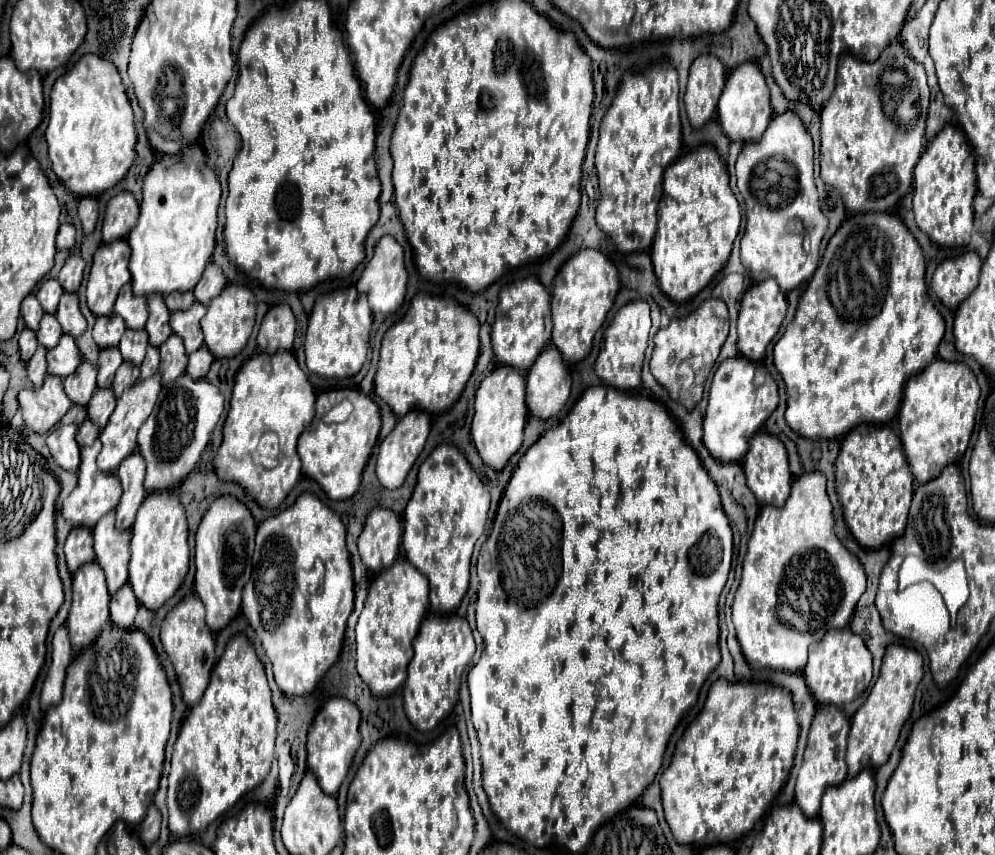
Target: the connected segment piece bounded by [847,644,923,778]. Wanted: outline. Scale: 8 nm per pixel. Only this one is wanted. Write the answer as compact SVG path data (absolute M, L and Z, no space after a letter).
M887 646L883 656L881 674L871 688L865 704L855 712L849 732L849 746L847 746L847 766L849 766L849 778L857 776L865 768L877 770L883 766L897 742L897 736L905 724L905 720L911 714L915 690L923 678L923 658L917 650L905 648L905 646Z

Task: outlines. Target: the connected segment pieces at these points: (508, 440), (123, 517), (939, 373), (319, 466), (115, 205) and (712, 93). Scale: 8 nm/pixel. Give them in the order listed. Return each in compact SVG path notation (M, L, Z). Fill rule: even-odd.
M497 366L491 370L479 384L475 392L475 414L471 422L471 438L473 444L483 458L495 470L501 470L509 456L521 448L523 442L523 426L527 420L527 406L525 406L525 378L517 368Z
M133 452L133 456L127 456L117 470L117 476L123 486L123 496L117 506L117 528L129 530L135 522L135 514L139 504L145 500L147 492L143 488L145 480L145 460L141 460L141 452Z
M941 358L933 360L933 364L925 368L925 372L919 372L917 376L913 376L913 380L909 380L909 384L905 384L905 396L899 408L899 436L903 442L909 468L919 484L925 484L937 478L947 464L957 462L965 454L969 446L969 438L973 434L973 426L975 426L977 400L979 400L979 384L971 368L965 364L945 362Z
M337 388L337 390L329 390L325 394L329 394L333 398L333 404L347 398L353 404L353 414L349 416L347 422L333 424L336 422L336 412L328 411L323 417L323 421L331 426L319 426L321 420L317 418L313 422L313 426L309 426L301 432L297 452L299 452L301 464L303 464L303 474L317 480L317 484L325 490L325 494L331 500L345 500L345 498L351 498L359 488L361 472L373 452L373 446L375 446L379 430L381 430L381 414L379 414L379 408L375 406L375 402L355 388Z
M119 192L113 196L105 210L103 220L103 242L111 242L117 238L125 238L129 230L137 224L139 204L131 192Z
M701 54L689 70L685 110L693 128L703 126L717 110L717 100L725 86L725 68L719 58Z

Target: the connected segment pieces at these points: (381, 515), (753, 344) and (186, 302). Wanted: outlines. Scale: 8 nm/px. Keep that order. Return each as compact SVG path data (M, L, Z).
M381 506L371 510L371 514L365 520L361 538L357 542L359 554L369 572L375 574L383 568L389 568L397 560L401 534L403 526L393 510Z
M763 280L763 282L753 284L741 298L741 310L739 310L739 322L737 322L739 352L749 360L755 360L755 362L763 360L765 350L769 342L777 336L785 316L787 316L787 298L781 292L781 288L777 288L777 282Z
M189 290L189 292L171 292L171 294L165 296L165 304L167 304L171 310L189 308L189 306L193 304L193 300L195 300L195 296L193 296L191 290Z

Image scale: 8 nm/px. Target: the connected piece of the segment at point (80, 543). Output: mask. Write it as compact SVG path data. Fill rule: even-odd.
M73 528L69 532L65 542L65 558L67 558L67 568L71 574L79 570L83 564L95 560L93 532L89 528Z

